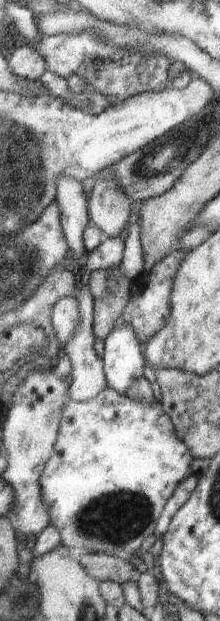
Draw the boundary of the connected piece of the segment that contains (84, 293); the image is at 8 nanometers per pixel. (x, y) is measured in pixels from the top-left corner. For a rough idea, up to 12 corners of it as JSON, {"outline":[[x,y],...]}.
{"outline":[[88,285],[76,300],[81,327],[64,347],[71,400],[86,402],[107,385],[93,348],[94,303]]}

